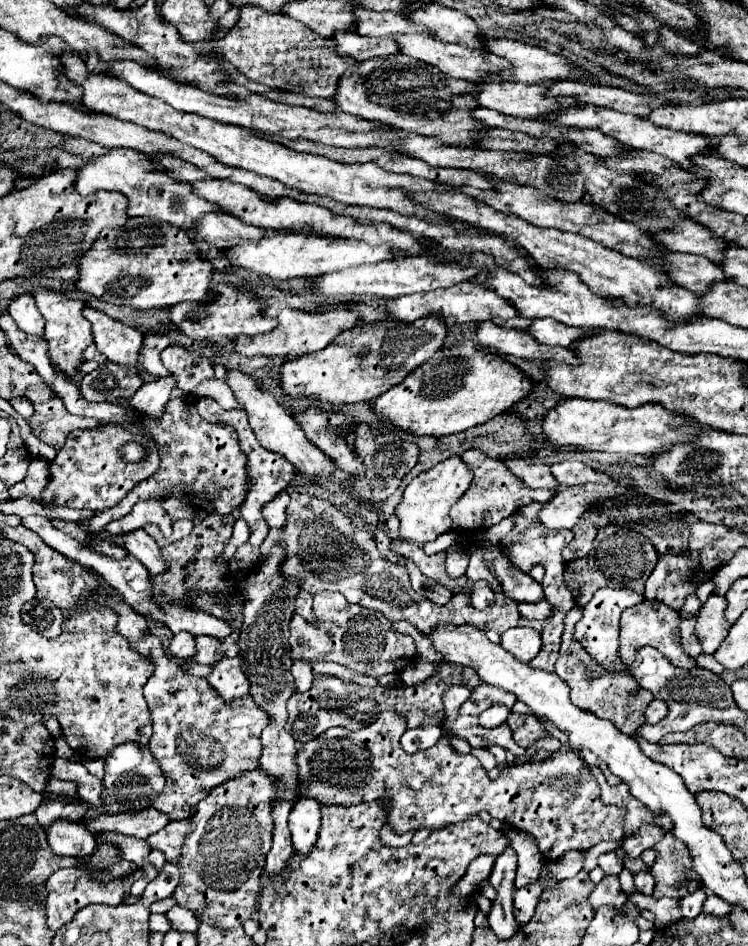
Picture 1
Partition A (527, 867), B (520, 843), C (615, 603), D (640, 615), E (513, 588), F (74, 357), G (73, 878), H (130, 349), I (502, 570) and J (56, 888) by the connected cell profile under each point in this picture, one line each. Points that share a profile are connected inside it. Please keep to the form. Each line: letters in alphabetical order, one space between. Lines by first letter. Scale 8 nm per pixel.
A B
C
D
E I
F
G J
H

